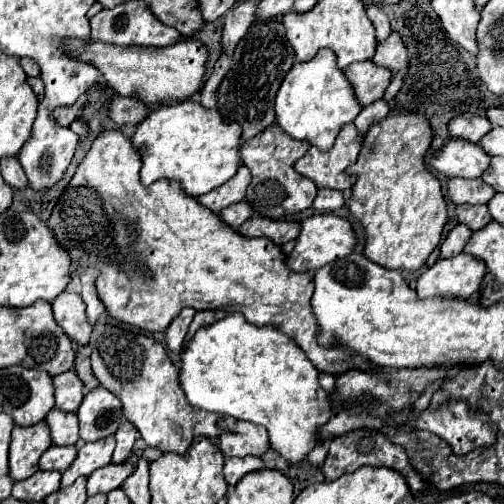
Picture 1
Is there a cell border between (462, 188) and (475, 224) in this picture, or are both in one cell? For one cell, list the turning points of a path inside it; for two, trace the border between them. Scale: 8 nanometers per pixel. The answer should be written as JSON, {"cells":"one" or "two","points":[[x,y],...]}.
{"cells":"two","points":[[457,206],[462,204],[487,204]]}

